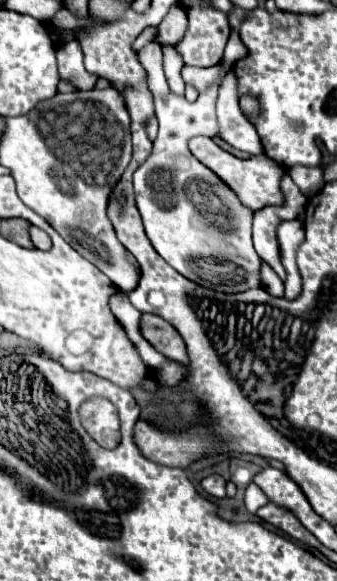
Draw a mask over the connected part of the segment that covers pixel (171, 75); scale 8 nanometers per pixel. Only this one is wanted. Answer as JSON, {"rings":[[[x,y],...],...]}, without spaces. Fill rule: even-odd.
{"rings":[[[164,46],[164,72],[166,72],[166,80],[170,84],[170,88],[176,92],[176,94],[185,93],[185,82],[180,76],[180,70],[182,70],[182,58],[178,52],[172,50],[174,46]]]}

